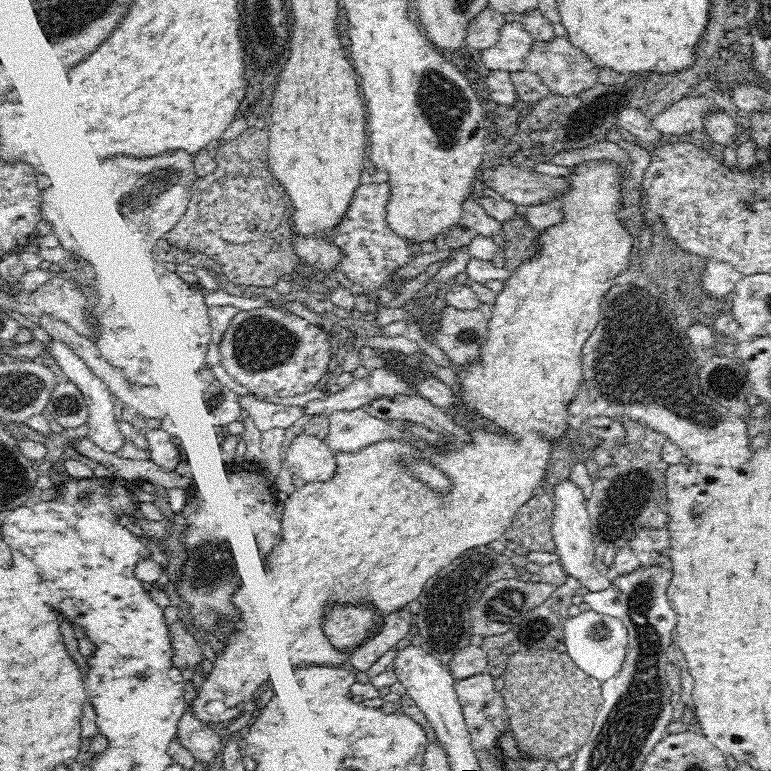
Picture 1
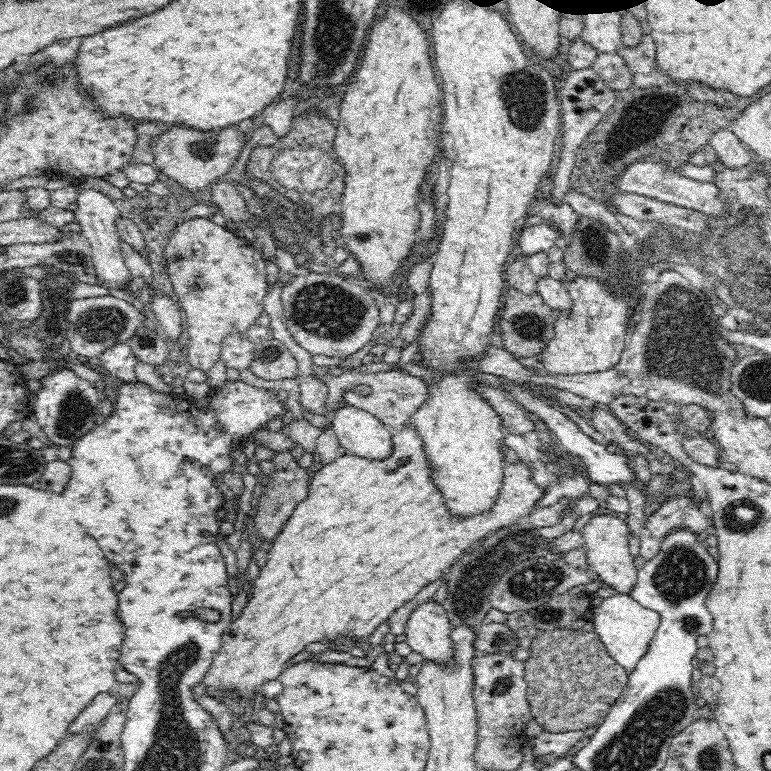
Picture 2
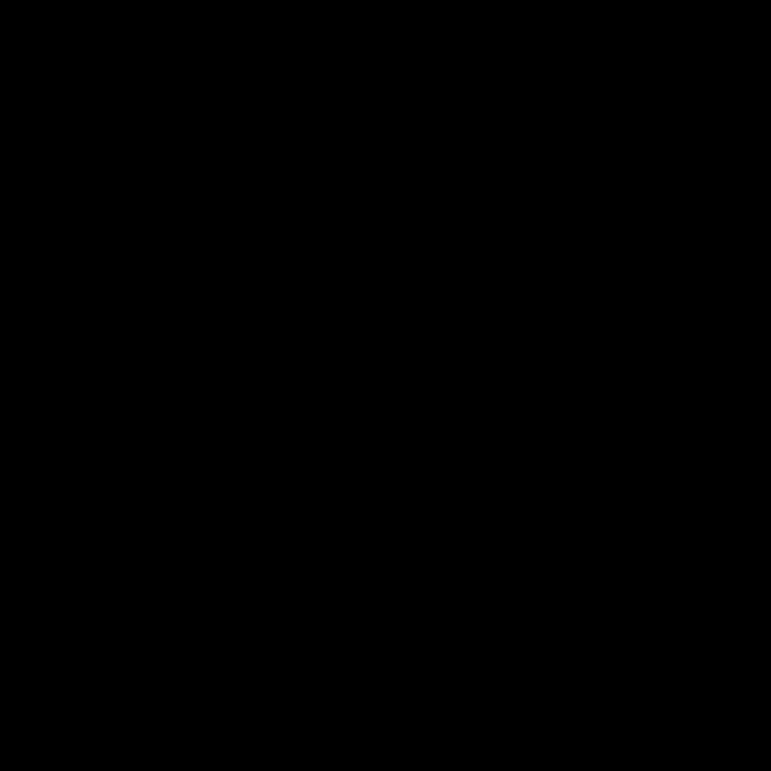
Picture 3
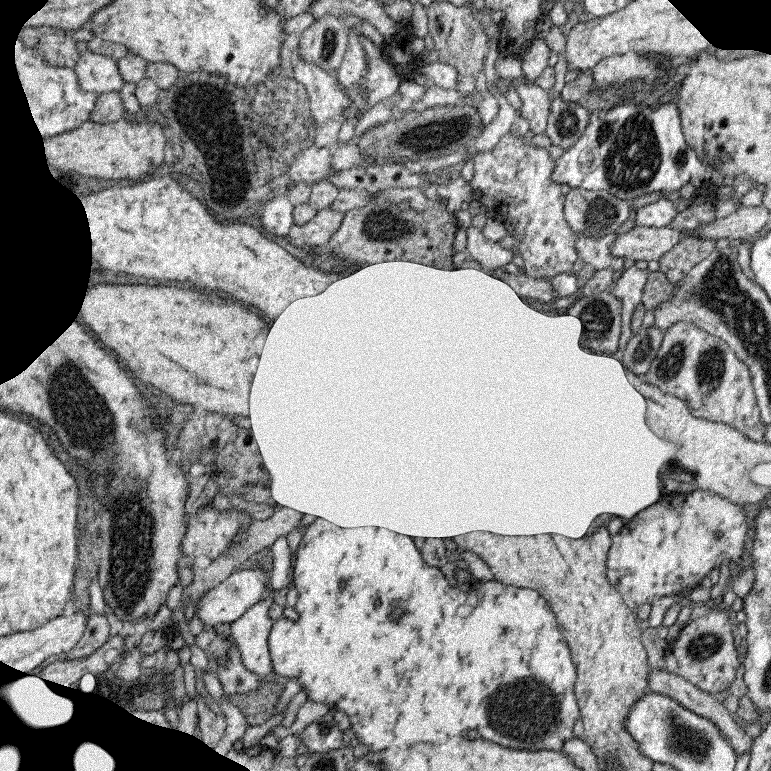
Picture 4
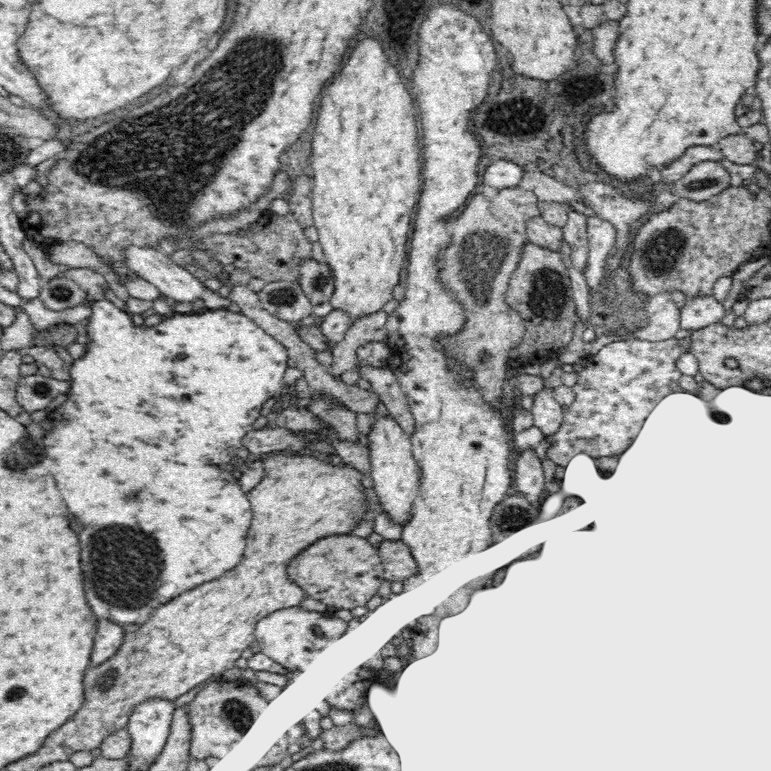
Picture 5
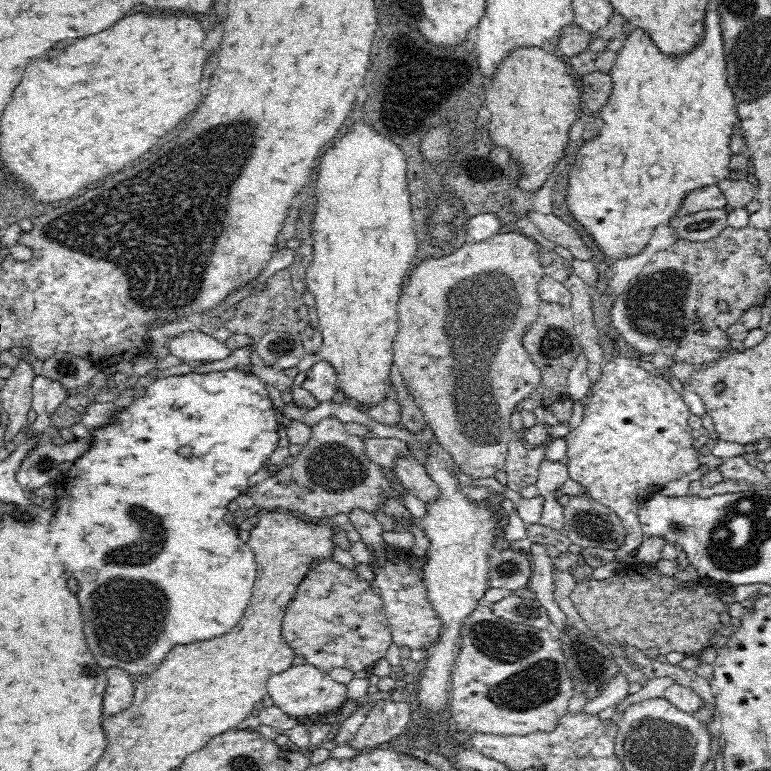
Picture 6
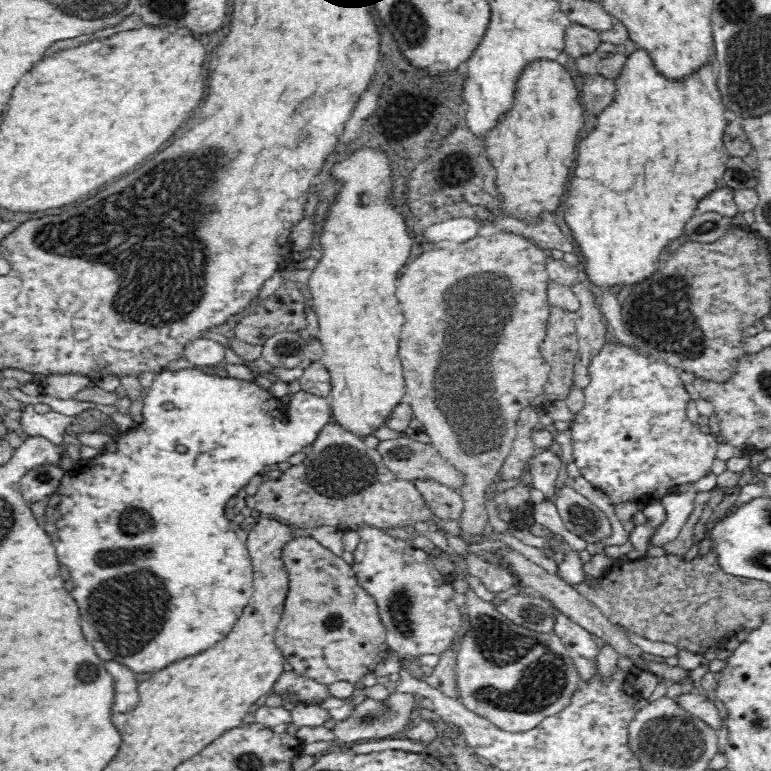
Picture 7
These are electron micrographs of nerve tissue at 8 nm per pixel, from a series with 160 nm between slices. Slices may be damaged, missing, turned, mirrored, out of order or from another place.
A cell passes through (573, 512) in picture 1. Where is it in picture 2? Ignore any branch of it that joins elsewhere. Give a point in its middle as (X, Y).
(606, 537)

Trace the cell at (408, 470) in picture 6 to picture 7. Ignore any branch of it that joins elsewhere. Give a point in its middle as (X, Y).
(445, 502)

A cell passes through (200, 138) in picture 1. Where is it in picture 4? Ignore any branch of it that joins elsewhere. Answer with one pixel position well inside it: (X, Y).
(4, 510)

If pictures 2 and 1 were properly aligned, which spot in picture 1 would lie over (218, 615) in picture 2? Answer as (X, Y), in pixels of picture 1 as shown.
(177, 671)

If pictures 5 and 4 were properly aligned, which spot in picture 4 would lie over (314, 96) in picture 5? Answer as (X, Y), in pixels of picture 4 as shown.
(138, 379)

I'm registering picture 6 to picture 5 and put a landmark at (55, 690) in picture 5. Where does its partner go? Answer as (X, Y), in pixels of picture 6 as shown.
(60, 744)

